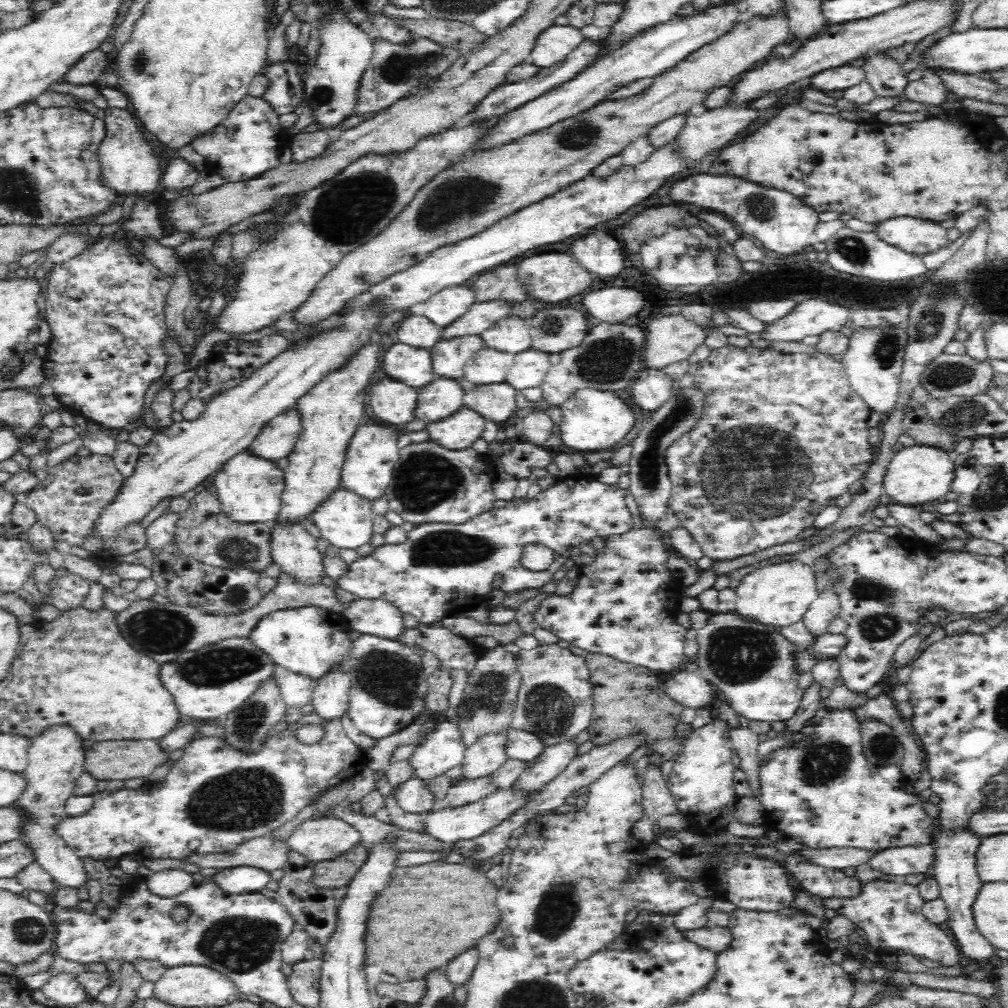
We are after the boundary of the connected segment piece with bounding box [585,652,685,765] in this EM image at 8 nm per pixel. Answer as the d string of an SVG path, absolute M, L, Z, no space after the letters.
M589 652L585 657L592 671L596 695L596 708L588 728L595 745L604 745L629 736L634 728L641 728L650 735L647 740L647 755L651 762L661 765L666 760L676 760L682 753L682 741L676 739L674 728L680 723L685 707L672 701L658 689L656 672L602 652Z

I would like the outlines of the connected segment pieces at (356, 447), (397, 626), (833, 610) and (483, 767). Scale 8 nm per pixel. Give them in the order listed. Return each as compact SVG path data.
M376 423L360 425L346 451L345 463L341 472L341 489L356 494L368 502L373 503L385 497L385 491L390 485L393 470L398 460L399 452L396 446L397 438L392 434L395 430L376 426Z
M357 599L343 614L353 630L386 640L400 641L404 631L403 611L389 600Z
M830 587L819 592L818 598L809 606L802 623L812 636L824 634L828 625L838 617L840 605L836 593Z
M510 726L486 732L465 751L463 760L463 775L461 779L475 779L488 776L498 770L508 760L506 746L508 746L508 731Z

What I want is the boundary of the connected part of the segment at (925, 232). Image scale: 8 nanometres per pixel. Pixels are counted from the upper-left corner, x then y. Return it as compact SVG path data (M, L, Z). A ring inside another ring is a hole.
M908 216L876 223L873 234L890 246L922 255L938 251L950 242L947 230L940 224Z

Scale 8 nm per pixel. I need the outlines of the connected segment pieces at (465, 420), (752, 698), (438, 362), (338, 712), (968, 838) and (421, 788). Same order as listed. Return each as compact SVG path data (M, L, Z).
M466 405L427 429L429 438L450 450L464 450L481 438L486 419Z
M716 612L708 617L704 627L697 630L695 639L699 644L697 664L700 674L714 690L726 694L737 715L748 721L769 723L786 723L790 718L794 718L803 698L802 688L797 682L800 674L795 670L793 660L793 652L797 649L776 628L747 620L734 612Z
M479 335L442 337L429 350L433 373L437 378L457 379L463 376L466 360L484 347Z
M343 668L330 672L328 676L320 678L317 682L318 688L312 695L312 705L314 705L314 714L322 718L324 722L341 722L344 714L350 712L350 680L347 678Z
M952 831L944 833L937 839L937 861L932 878L940 887L940 897L947 908L948 926L956 937L957 944L964 956L972 961L986 963L992 959L992 945L978 930L973 915L973 904L982 890L984 883L978 877L976 870L976 852L980 841L976 835L966 831Z
M414 777L401 784L397 800L408 813L428 814L433 811L436 798L424 780Z

